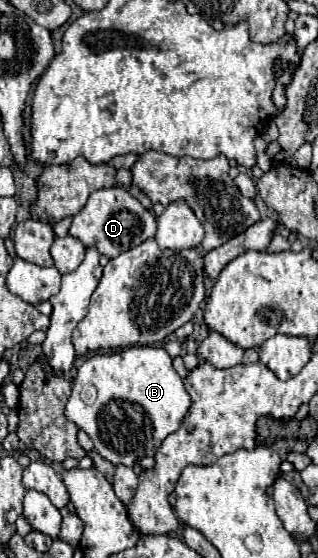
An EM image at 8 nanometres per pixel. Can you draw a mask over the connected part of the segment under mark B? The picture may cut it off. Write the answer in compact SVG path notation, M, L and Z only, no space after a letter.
M127 347L115 353L97 353L79 367L73 379L73 391L67 401L65 415L91 437L101 457L113 465L133 467L141 457L155 455L165 437L181 427L189 407L191 397L187 395L183 381L173 369L171 357L163 347Z

